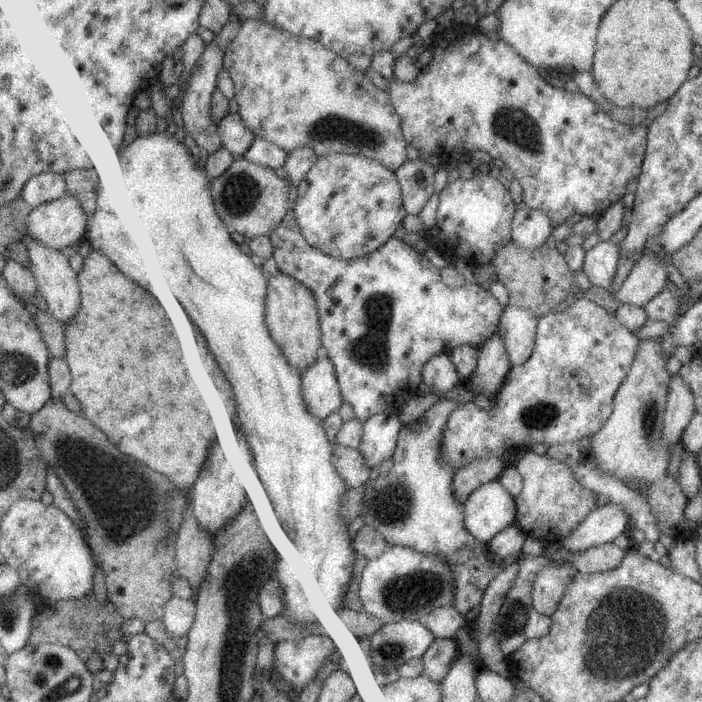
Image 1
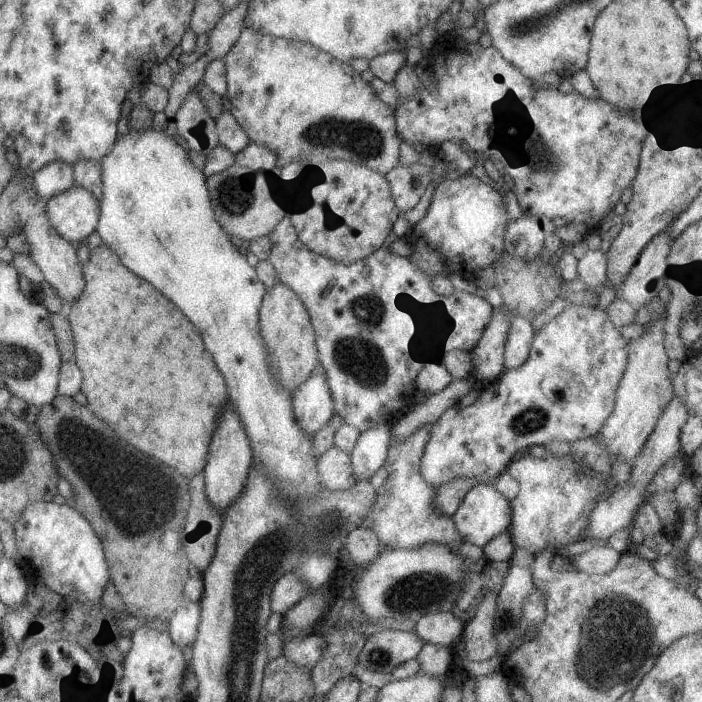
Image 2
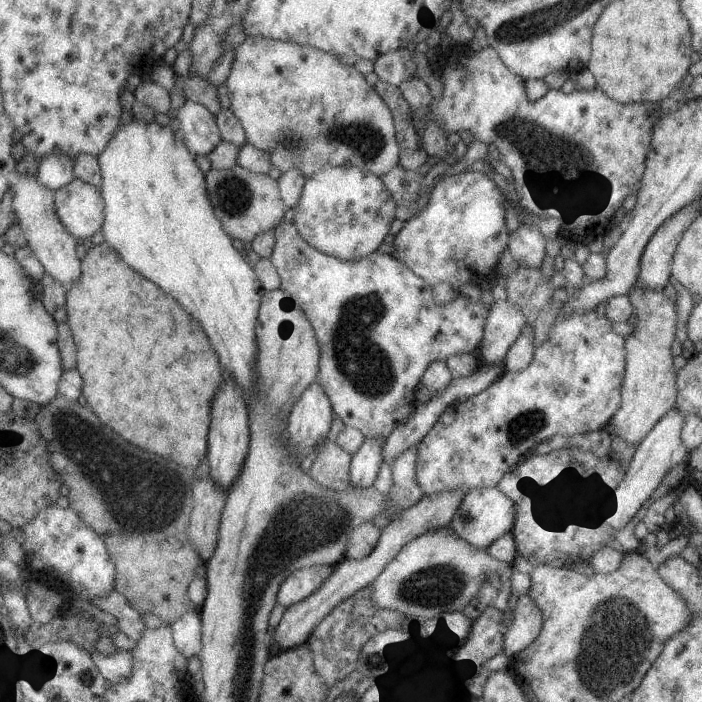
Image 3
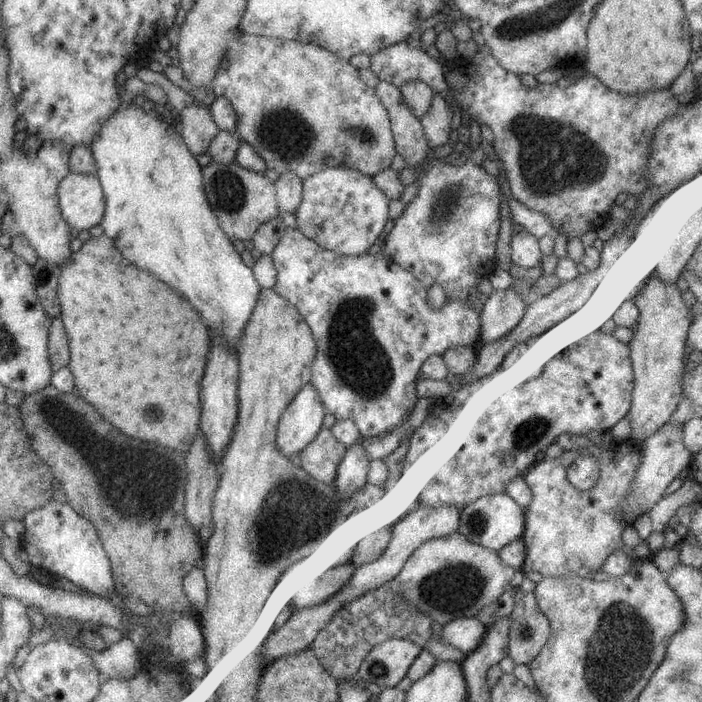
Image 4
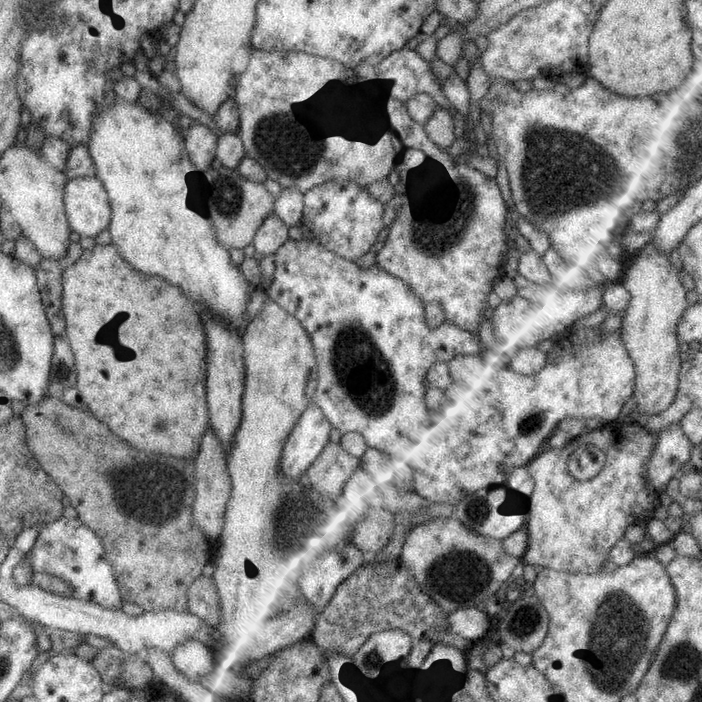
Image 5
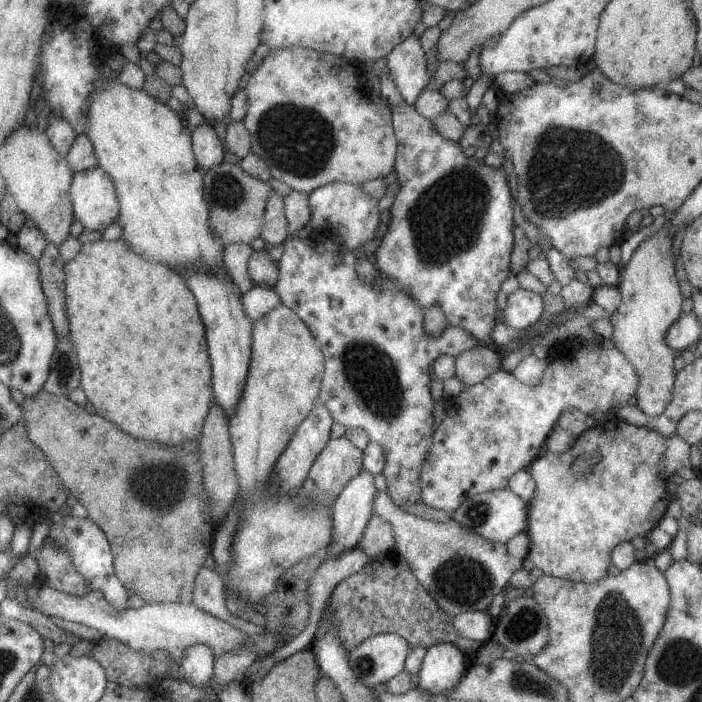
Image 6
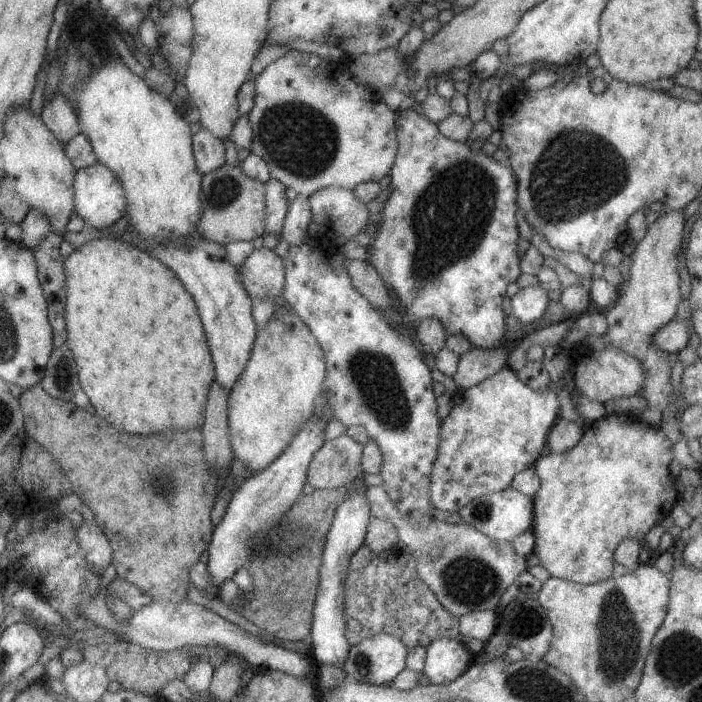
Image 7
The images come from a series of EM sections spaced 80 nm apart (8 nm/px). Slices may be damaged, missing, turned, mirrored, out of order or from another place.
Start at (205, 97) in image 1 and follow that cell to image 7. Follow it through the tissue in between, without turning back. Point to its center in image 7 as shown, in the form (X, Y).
(208, 151)

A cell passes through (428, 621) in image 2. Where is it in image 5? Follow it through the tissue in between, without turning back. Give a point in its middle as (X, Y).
(473, 625)

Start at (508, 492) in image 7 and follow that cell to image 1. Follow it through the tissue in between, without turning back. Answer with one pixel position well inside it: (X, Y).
(490, 508)

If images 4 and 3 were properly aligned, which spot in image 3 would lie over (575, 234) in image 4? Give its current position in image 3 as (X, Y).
(584, 242)

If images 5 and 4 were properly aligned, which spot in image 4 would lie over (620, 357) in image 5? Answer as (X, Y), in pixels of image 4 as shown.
(622, 367)

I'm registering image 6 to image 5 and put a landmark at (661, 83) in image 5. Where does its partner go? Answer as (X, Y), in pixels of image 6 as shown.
(664, 78)

